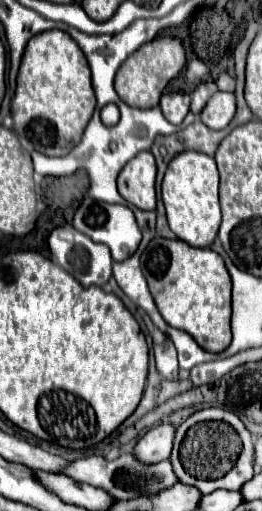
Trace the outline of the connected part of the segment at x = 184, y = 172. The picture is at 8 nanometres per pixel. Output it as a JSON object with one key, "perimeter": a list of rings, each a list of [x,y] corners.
{"perimeter":[[[198,152],[178,154],[166,170],[162,182],[162,200],[170,230],[190,246],[208,248],[218,236],[220,202],[218,202],[218,168],[212,156]]]}

